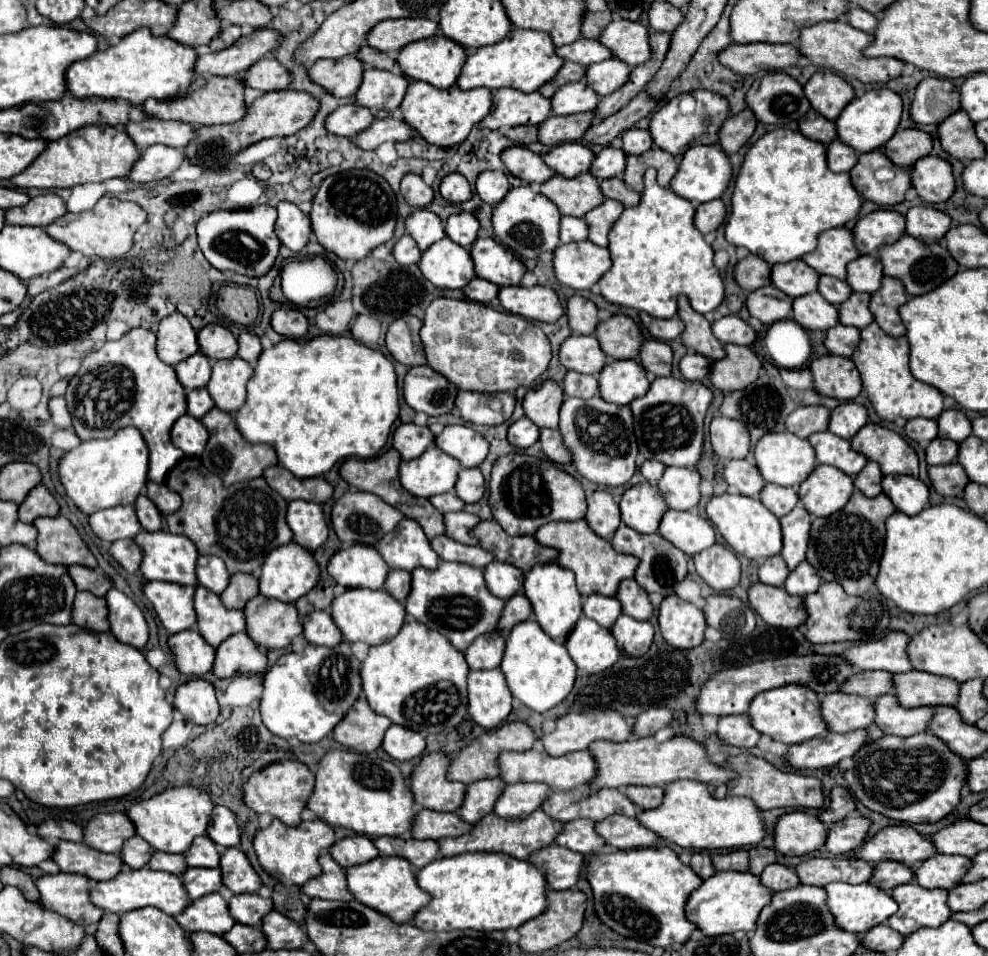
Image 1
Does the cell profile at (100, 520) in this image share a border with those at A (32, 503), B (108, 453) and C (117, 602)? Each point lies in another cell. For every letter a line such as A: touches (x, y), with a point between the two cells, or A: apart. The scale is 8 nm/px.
A: apart
B: touches (111, 507)
C: apart

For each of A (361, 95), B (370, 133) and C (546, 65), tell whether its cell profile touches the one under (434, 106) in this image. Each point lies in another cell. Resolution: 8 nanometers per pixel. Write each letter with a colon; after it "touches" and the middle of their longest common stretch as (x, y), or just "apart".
A: touches (403, 96)
B: touches (406, 124)
C: touches (472, 87)

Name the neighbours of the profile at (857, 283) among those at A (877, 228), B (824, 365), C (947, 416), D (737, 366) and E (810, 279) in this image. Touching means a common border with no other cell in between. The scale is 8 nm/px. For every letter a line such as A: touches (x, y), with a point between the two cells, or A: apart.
A: touches (868, 253)
B: apart
C: apart
D: apart
E: apart

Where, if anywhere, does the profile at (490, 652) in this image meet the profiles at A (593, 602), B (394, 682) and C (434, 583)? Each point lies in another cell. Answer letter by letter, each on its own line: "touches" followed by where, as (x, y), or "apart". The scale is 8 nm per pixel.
A: apart
B: touches (466, 662)
C: touches (478, 637)

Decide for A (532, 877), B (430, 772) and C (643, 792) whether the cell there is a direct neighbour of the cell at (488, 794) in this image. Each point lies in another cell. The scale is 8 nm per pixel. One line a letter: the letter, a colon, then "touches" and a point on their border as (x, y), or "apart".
A: apart
B: touches (462, 799)
C: apart

